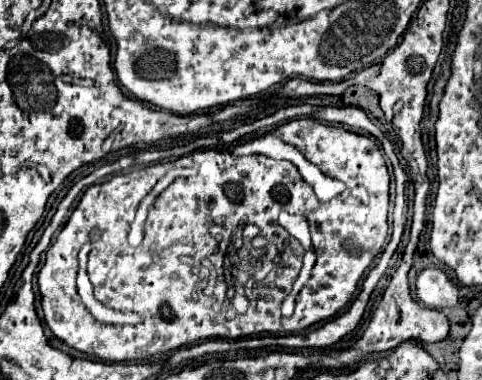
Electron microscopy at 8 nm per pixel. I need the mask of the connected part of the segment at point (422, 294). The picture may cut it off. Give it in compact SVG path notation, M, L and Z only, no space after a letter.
M439 268L419 272L415 294L425 306L435 308L435 310L453 308L459 302L459 288Z

